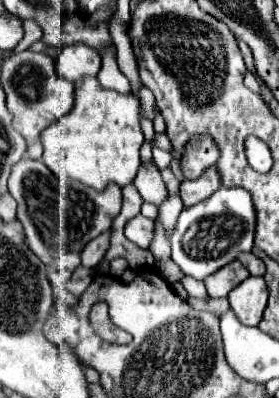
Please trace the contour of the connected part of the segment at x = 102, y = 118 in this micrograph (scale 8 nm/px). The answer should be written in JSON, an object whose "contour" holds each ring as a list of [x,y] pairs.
{"contour":[[[83,77],[75,89],[75,105],[57,123],[41,133],[43,163],[57,175],[103,189],[115,181],[119,187],[131,183],[139,171],[139,149],[143,145],[139,99],[133,93],[103,89],[97,77]]]}

